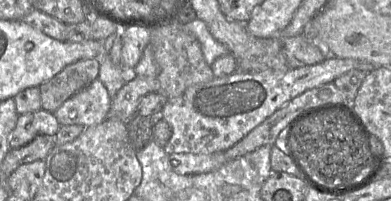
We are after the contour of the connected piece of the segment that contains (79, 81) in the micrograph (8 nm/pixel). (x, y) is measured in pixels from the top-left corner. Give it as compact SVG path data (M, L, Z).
M97 59L78 60L39 86L41 109L55 113L70 97L98 79L100 61Z

